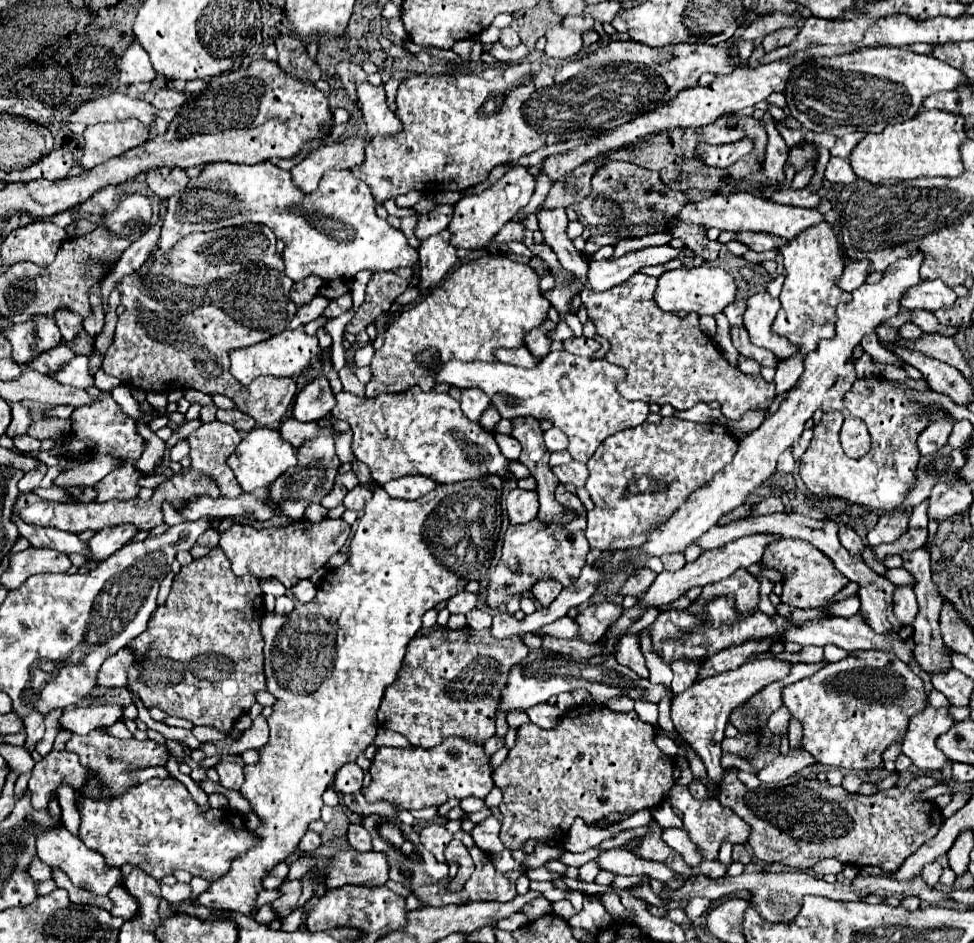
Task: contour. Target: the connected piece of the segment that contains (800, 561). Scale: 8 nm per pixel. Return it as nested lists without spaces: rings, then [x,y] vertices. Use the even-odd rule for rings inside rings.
[[[782,538],[782,542],[776,542],[776,546],[770,546],[770,550],[766,550],[762,562],[766,562],[766,566],[786,570],[786,574],[790,574],[790,578],[784,580],[780,598],[784,604],[802,610],[826,606],[828,602],[834,600],[834,594],[849,583],[849,580],[835,568],[830,558],[826,558],[820,550],[816,550],[812,544],[804,540]]]

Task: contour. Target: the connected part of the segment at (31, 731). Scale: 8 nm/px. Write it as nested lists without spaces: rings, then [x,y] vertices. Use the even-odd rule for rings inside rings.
[[[30,712],[26,718],[22,718],[22,722],[24,722],[24,730],[26,730],[26,734],[28,734],[24,748],[32,752],[34,746],[36,746],[36,742],[38,742],[38,740],[42,738],[42,734],[44,734],[44,716],[38,714],[38,712]]]

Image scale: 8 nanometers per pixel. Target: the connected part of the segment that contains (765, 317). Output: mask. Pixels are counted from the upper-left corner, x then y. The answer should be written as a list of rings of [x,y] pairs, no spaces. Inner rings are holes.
[[[756,292],[748,298],[746,304],[748,308],[744,312],[744,328],[748,330],[750,342],[774,352],[778,362],[794,358],[798,354],[798,346],[786,338],[778,338],[778,334],[772,332],[774,316],[780,310],[780,300],[772,298],[768,292]]]

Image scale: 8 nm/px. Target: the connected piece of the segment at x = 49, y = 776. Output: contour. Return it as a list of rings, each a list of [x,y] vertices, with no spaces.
[[[52,750],[40,762],[36,762],[32,770],[32,778],[28,782],[30,802],[34,808],[48,808],[48,802],[56,796],[60,784],[72,786],[76,792],[86,786],[90,780],[90,770],[80,764],[78,754],[62,750]]]

